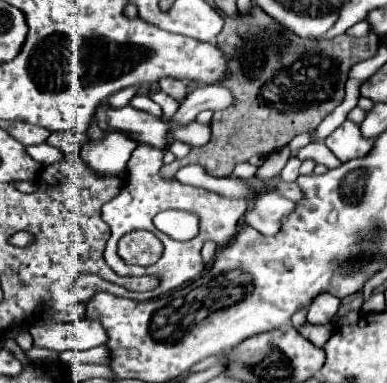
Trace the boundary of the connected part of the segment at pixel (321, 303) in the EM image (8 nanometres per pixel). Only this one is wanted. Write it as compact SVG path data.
M317 295L313 303L307 307L307 321L317 325L317 323L329 323L339 309L339 299L333 295Z

